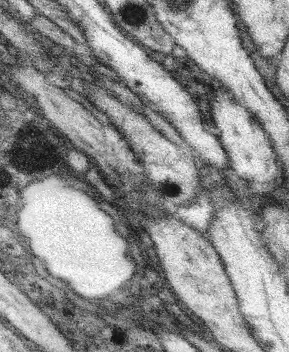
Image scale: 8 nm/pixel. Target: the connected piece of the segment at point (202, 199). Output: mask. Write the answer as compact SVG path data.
M204 188L201 190L202 192L198 192L190 206L173 209L173 215L208 239L209 228L215 213L215 202L211 201L211 196Z

